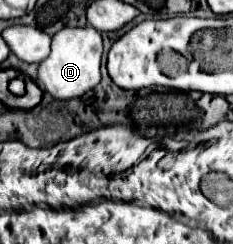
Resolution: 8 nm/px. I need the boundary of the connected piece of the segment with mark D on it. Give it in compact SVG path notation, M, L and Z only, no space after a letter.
M63 27L57 35L53 35L51 55L41 61L37 85L51 93L55 99L75 99L85 91L93 89L101 81L101 55L103 55L103 39L101 31L95 27Z

